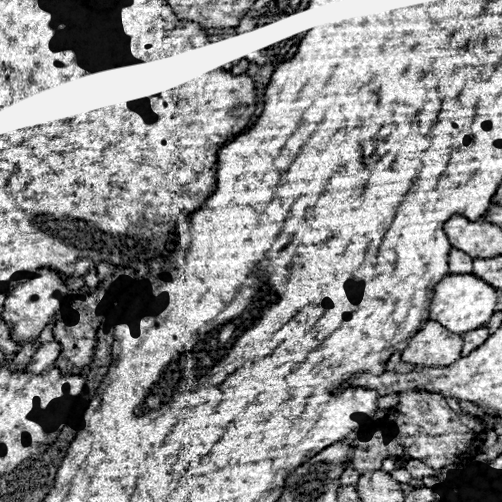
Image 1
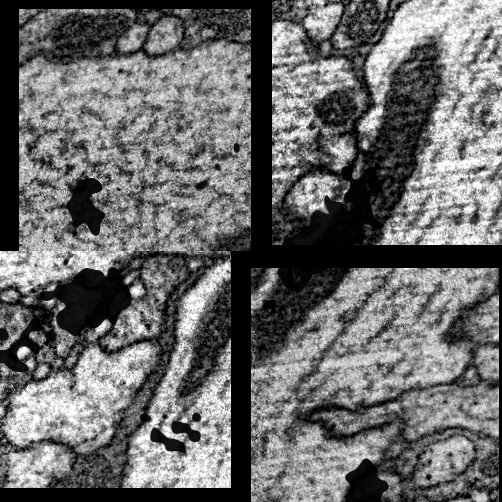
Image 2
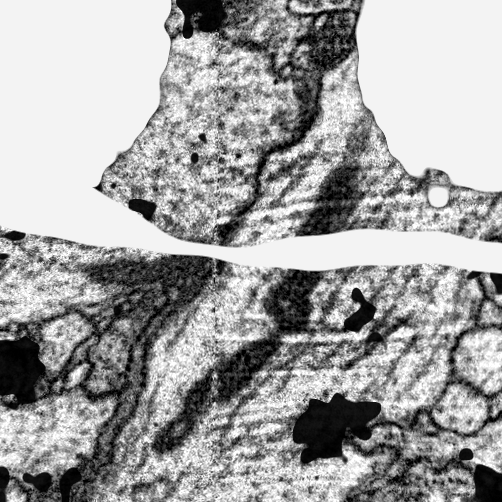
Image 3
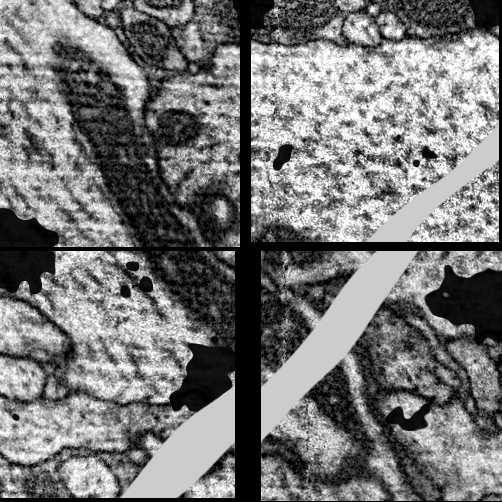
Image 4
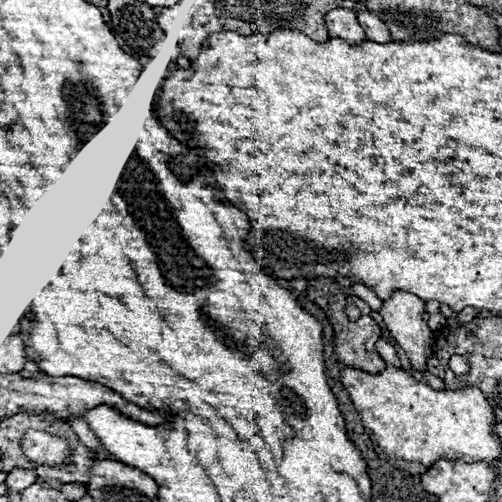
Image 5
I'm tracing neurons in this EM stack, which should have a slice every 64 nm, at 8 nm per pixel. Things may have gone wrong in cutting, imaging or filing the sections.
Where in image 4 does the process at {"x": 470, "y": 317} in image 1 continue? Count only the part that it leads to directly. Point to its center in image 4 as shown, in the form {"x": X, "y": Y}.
{"x": 3, "y": 324}

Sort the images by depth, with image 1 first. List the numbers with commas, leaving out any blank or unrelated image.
1, 3, 5, 2, 4

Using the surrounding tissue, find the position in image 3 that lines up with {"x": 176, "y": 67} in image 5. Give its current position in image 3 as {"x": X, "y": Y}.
{"x": 296, "y": 73}

